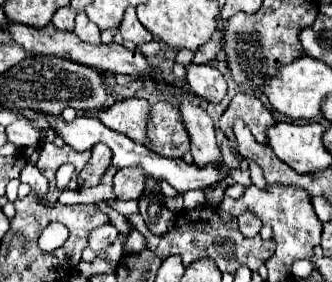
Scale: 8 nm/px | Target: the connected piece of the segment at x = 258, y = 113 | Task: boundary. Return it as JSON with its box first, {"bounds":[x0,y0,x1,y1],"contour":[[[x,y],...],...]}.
{"bounds":[220,93,276,147],"contour":[[[250,93],[234,95],[228,109],[222,115],[222,121],[220,121],[220,129],[230,139],[232,147],[236,145],[236,139],[234,139],[234,133],[232,133],[234,119],[242,119],[250,127],[256,141],[262,143],[262,145],[266,145],[266,129],[276,123],[272,113],[264,107],[264,103],[258,97],[254,97]]]}

